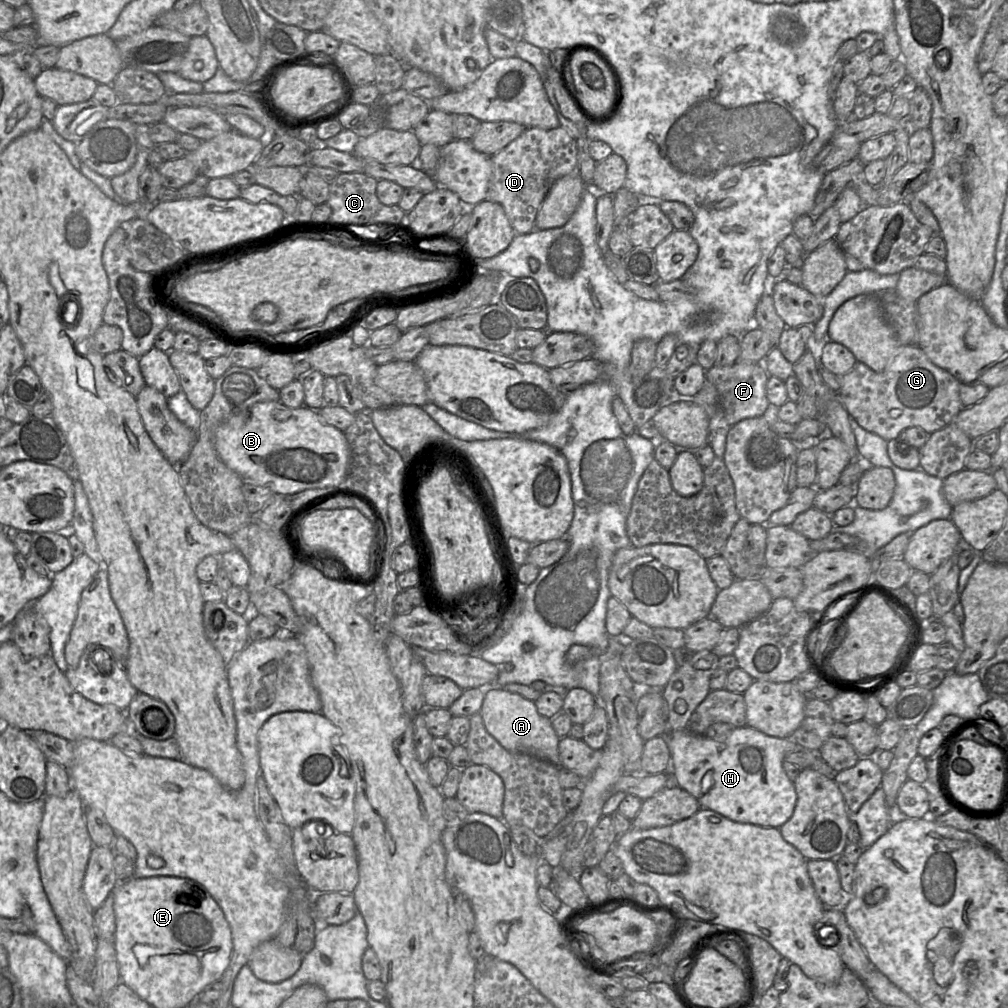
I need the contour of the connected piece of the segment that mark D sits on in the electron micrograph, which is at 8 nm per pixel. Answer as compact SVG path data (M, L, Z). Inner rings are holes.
M562 127L550 130L526 128L505 148L491 156L492 174L486 199L504 208L516 235L535 228L535 219L550 187L559 178L578 173L575 139Z

